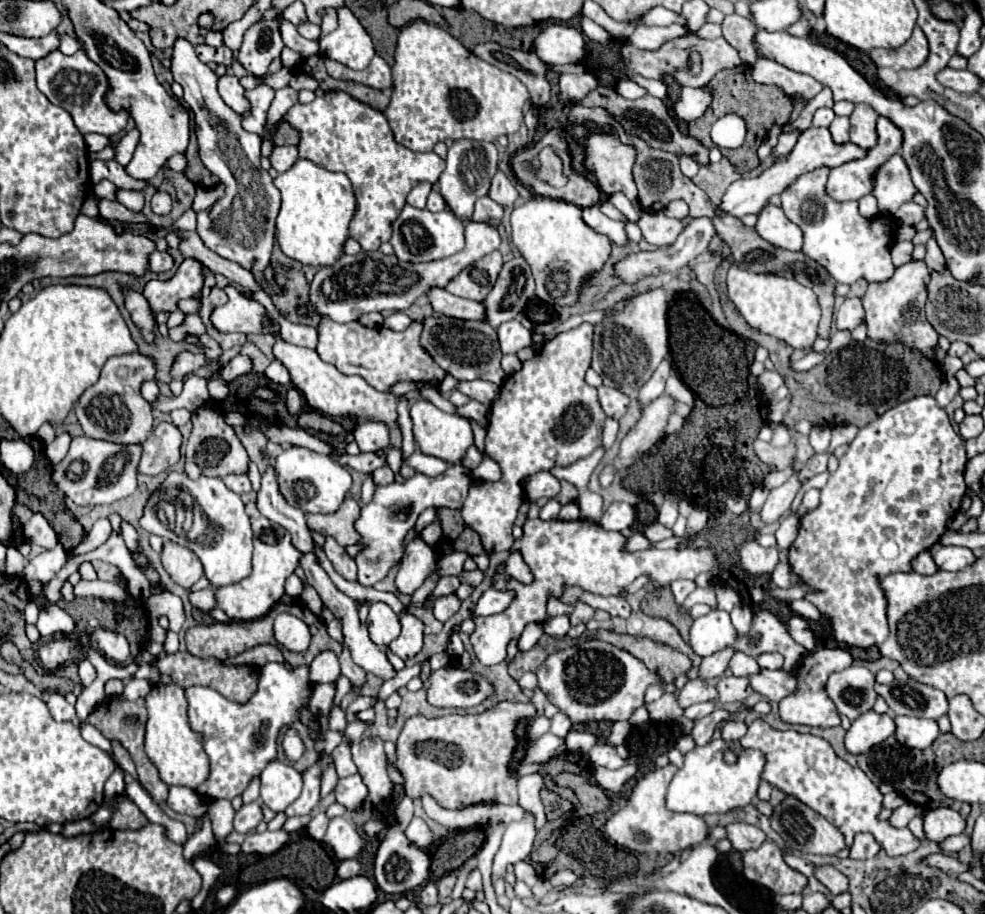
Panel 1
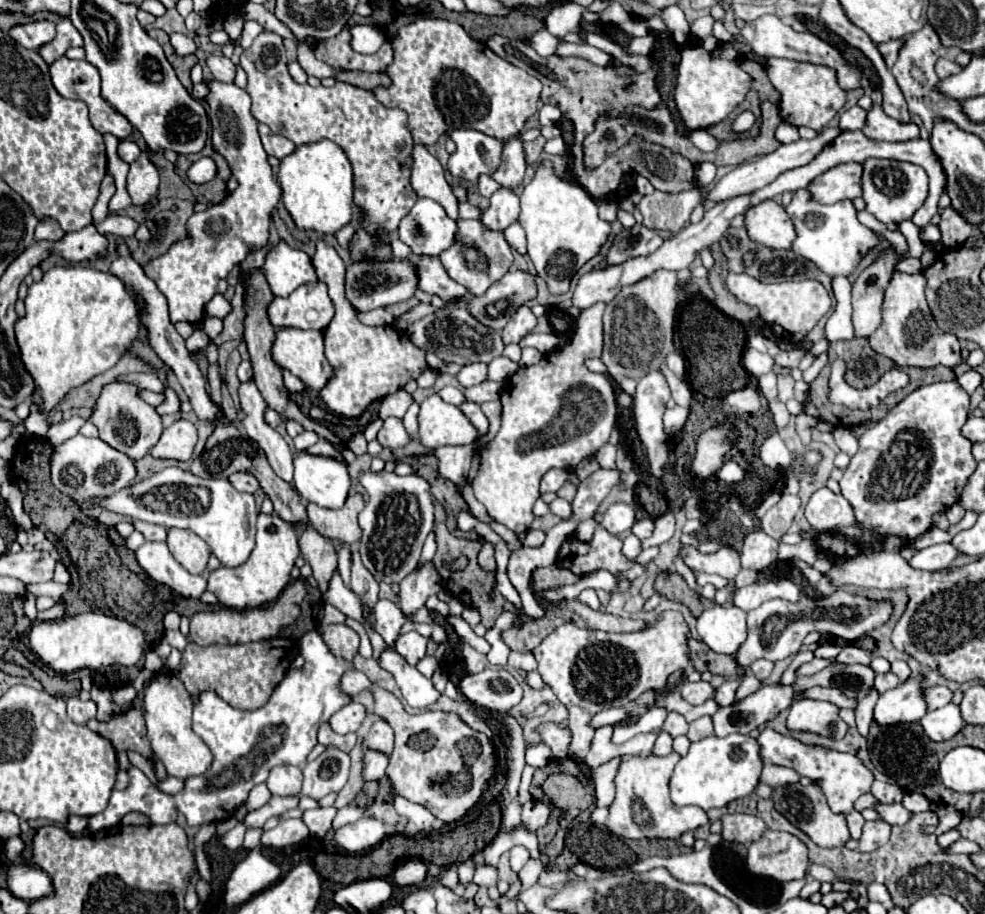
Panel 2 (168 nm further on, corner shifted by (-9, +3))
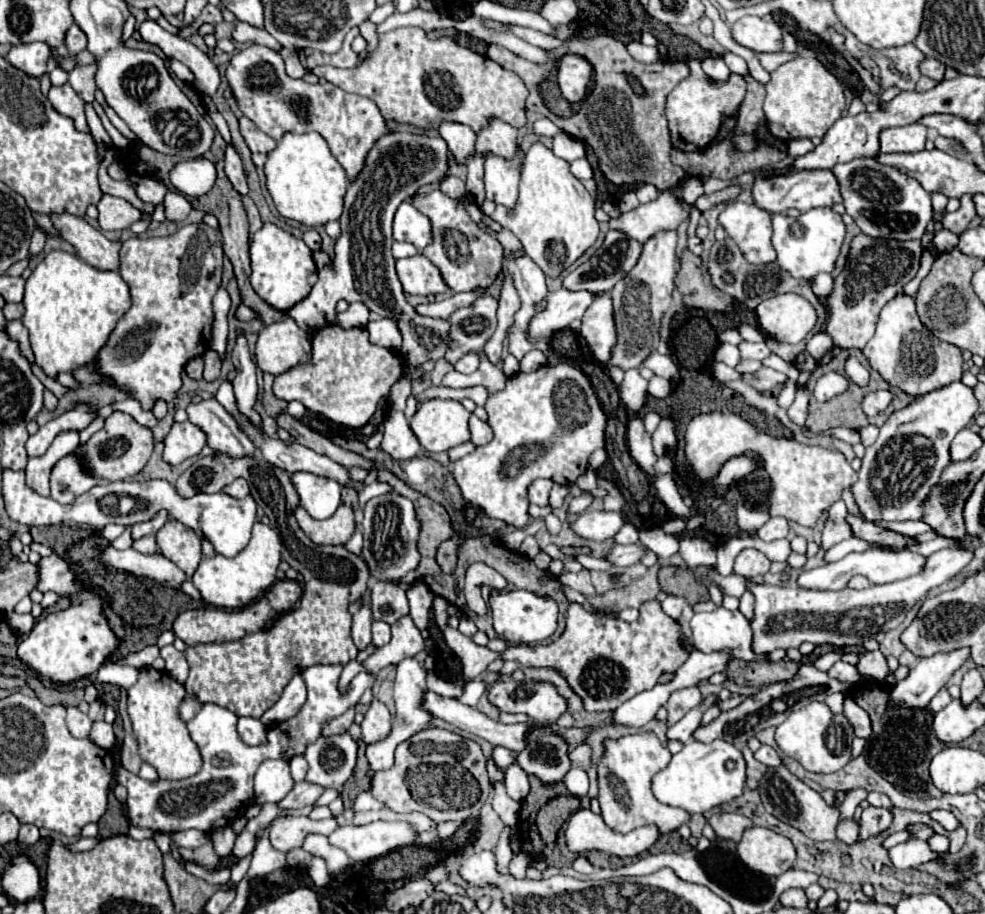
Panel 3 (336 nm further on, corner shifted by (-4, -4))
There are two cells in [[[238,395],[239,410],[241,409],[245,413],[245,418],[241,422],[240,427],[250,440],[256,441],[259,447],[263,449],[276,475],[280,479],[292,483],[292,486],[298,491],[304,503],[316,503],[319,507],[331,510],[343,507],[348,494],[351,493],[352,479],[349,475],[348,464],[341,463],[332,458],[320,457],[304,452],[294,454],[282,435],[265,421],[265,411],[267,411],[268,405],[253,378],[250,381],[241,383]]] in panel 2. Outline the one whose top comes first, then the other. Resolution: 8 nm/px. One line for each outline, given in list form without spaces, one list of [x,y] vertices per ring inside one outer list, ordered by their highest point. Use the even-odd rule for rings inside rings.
[[[253,378],[241,383],[238,391],[239,410],[245,413],[240,424],[250,440],[263,449],[273,471],[280,479],[292,483],[294,480],[294,452],[275,428],[265,421],[268,405]]]
[[[304,452],[294,454],[292,486],[304,503],[339,509],[351,493],[351,481],[348,464]]]

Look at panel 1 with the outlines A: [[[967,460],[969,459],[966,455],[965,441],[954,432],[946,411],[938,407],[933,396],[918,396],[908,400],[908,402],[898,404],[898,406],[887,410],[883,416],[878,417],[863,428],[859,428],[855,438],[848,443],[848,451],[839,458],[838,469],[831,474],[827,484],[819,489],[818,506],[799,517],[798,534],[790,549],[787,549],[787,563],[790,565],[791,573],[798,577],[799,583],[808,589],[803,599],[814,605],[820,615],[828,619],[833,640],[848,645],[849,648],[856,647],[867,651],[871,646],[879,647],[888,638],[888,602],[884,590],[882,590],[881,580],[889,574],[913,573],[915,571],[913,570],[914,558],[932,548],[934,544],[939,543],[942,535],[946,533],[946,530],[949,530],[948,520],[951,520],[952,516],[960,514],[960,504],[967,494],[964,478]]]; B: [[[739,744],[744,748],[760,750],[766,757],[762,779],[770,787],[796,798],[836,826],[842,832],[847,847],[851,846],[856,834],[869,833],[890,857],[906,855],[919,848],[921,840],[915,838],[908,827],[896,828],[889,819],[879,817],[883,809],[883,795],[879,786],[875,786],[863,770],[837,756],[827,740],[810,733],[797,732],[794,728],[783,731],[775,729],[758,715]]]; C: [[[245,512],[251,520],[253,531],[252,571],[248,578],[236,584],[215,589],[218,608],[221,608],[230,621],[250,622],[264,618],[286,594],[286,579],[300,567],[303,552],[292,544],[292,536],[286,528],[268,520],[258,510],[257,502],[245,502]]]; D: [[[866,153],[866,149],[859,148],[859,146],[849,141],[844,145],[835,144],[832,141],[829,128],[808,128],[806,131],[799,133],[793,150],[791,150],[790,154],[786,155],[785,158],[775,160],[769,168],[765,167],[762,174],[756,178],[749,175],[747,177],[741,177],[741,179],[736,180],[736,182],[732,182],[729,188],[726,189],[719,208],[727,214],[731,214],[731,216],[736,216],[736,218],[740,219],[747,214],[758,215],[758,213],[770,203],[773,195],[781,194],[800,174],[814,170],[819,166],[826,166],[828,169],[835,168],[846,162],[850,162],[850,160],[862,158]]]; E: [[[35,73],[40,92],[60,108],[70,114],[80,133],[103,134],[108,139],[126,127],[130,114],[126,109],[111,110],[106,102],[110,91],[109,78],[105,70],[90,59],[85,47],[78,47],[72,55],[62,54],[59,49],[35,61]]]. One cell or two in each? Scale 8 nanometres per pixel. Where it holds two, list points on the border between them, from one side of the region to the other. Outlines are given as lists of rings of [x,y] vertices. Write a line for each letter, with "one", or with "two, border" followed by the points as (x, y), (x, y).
A: one
B: one
C: one
D: one
E: one

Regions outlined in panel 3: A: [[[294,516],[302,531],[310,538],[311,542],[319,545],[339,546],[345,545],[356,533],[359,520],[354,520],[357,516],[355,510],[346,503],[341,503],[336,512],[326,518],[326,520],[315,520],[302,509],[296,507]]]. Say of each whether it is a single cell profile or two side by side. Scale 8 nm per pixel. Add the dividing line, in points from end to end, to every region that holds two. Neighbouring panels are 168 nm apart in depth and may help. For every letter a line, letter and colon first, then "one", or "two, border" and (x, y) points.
A: one

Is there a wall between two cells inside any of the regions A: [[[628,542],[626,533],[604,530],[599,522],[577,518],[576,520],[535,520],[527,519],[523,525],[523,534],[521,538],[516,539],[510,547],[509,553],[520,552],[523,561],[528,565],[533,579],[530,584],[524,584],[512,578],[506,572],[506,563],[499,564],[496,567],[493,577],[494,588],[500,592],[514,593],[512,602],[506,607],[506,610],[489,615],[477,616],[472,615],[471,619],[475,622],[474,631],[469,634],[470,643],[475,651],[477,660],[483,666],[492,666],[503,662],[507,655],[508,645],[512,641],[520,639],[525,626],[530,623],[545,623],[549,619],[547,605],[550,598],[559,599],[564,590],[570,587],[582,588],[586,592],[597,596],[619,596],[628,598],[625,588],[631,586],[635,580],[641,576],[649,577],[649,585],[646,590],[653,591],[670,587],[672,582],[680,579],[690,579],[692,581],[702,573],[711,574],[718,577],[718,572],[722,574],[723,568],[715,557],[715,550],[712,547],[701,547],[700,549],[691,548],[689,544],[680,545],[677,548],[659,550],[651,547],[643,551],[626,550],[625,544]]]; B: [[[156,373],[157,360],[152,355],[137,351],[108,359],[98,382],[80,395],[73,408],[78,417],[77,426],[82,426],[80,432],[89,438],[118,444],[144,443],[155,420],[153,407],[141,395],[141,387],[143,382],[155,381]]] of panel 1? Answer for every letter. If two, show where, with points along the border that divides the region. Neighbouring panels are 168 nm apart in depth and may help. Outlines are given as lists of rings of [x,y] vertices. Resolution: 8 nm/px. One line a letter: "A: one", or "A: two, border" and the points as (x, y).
A: one
B: one

